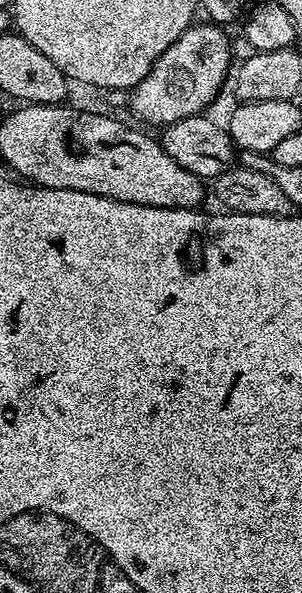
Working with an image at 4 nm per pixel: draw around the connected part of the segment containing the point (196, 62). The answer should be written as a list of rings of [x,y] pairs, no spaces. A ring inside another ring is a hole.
[[[216,24],[207,25],[189,26],[186,32],[182,32],[182,36],[178,36],[178,40],[174,44],[170,44],[170,48],[166,48],[166,52],[162,52],[162,56],[158,56],[158,60],[152,65],[151,72],[137,86],[132,87],[130,91],[132,110],[142,121],[149,122],[150,125],[157,126],[157,128],[163,128],[169,126],[171,122],[188,118],[191,114],[207,111],[206,108],[215,100],[216,93],[223,88],[224,81],[227,78],[229,81],[230,67],[233,62],[232,46],[228,43],[228,30]]]

